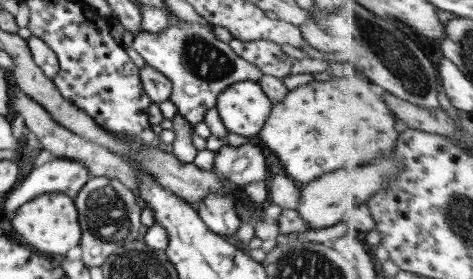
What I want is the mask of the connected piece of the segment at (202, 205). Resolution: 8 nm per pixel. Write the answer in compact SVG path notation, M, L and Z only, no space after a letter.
M213 193L194 206L200 220L210 229L210 232L218 236L234 235L240 226L241 220L228 196Z

